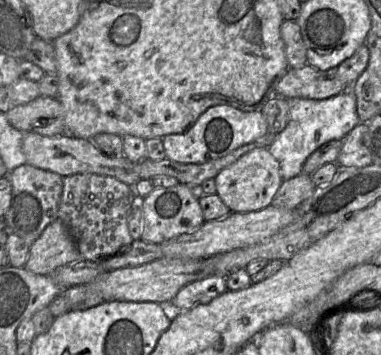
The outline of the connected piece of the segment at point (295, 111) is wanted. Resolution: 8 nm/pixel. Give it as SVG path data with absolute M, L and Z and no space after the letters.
M346 90L327 99L288 98L289 121L268 147L270 154L278 161L280 175L288 180L302 173L306 159L320 146L332 140L342 140L361 121L357 114L356 97Z

